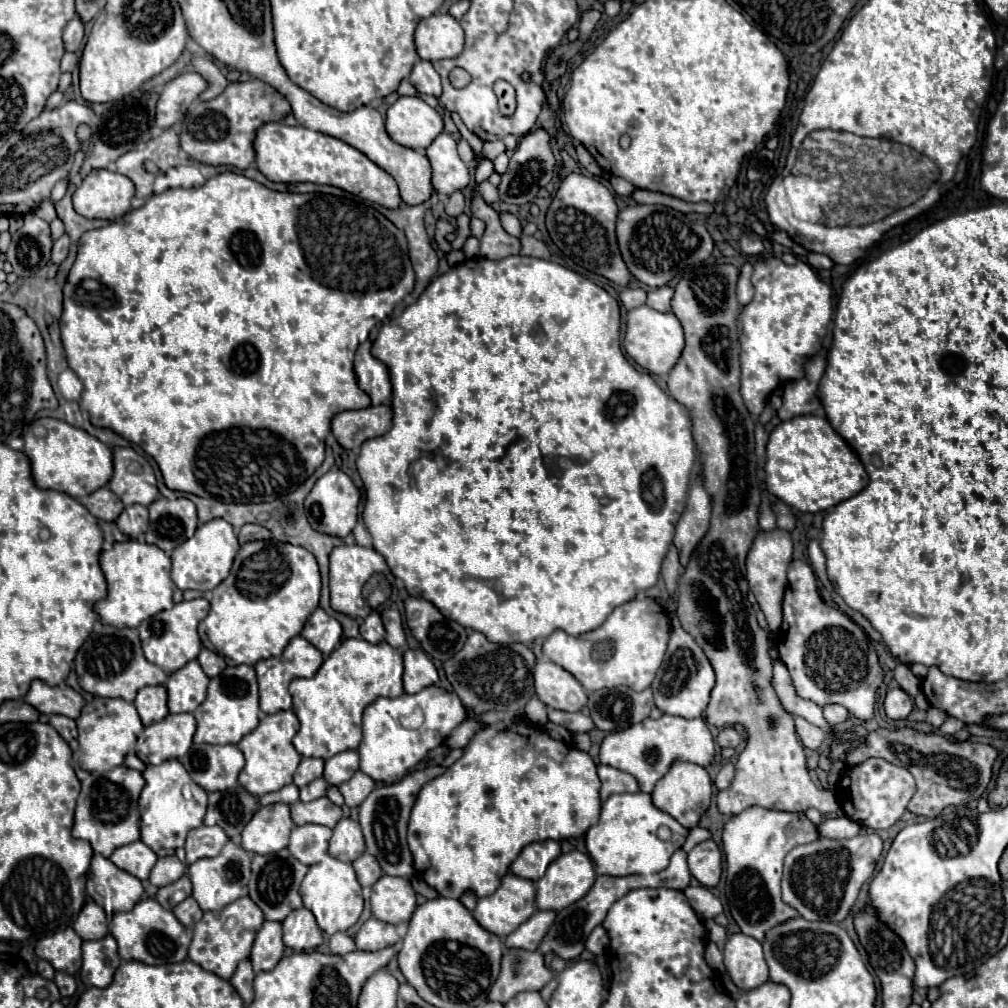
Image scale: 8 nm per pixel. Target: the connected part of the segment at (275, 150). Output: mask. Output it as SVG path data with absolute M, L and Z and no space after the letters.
M265 123L255 135L255 151L257 169L271 181L333 185L387 209L397 209L401 205L395 179L385 169L375 165L367 155L337 137L307 129L303 125L289 127L285 123Z

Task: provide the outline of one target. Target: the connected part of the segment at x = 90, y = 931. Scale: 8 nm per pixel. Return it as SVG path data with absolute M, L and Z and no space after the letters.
M89 901L73 923L73 929L81 939L103 939L109 933L105 911L97 903Z

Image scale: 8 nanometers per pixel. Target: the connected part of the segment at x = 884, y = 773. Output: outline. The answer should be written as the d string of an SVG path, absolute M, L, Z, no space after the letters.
M869 757L857 765L845 765L835 793L843 813L849 819L875 831L889 829L907 811L907 803L915 793L915 779L905 767L897 767L885 759Z

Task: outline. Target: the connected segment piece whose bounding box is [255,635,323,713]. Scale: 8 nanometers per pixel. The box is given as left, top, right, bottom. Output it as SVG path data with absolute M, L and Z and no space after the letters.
M293 637L285 651L279 657L263 659L255 665L257 679L259 679L259 707L263 713L277 713L283 709L291 709L291 693L289 683L297 677L313 677L323 663L323 655L319 649L315 649L311 643L307 643L303 637Z

